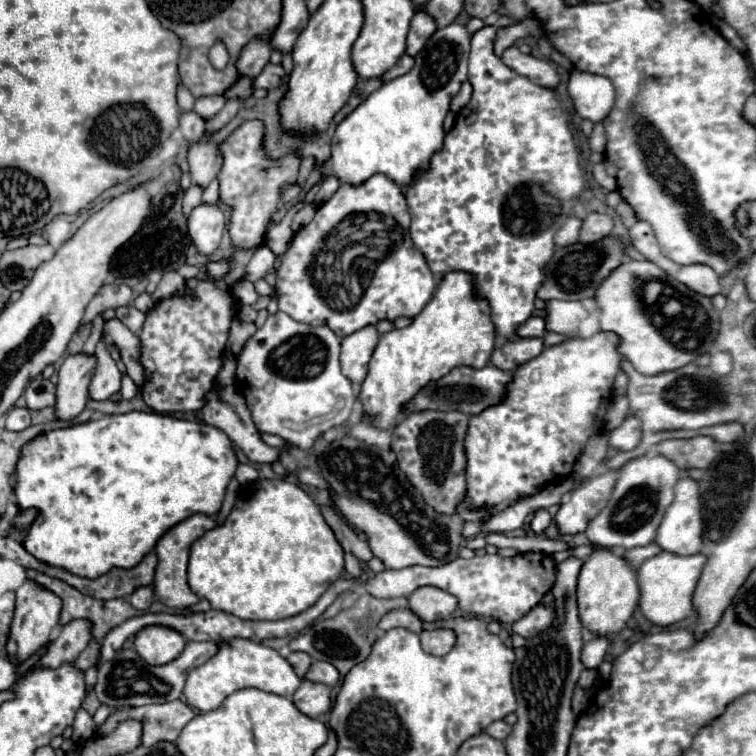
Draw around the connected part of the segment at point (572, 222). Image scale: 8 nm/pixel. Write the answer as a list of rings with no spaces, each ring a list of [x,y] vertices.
[[[569,216],[565,224],[555,232],[555,244],[557,246],[569,246],[579,240],[579,230],[581,230],[583,220],[577,216]]]

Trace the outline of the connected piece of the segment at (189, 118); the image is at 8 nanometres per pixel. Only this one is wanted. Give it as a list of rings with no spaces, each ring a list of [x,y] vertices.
[[[185,112],[179,118],[179,130],[181,134],[189,140],[189,142],[199,142],[205,136],[205,128],[203,128],[203,118],[197,116],[195,112]]]

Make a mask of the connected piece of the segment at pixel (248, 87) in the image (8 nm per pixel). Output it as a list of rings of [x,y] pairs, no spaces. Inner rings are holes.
[[[241,78],[227,94],[225,98],[231,100],[231,98],[249,98],[253,96],[253,90],[255,90],[255,78]]]

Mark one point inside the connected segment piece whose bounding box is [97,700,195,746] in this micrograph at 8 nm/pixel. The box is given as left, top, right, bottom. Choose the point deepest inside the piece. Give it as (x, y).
(160, 721)

